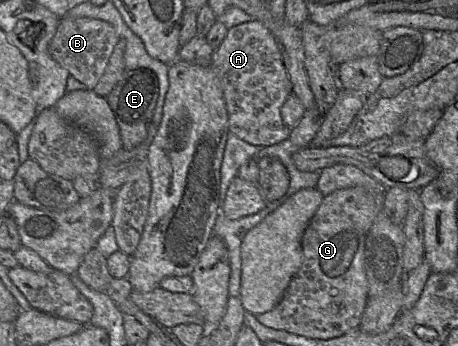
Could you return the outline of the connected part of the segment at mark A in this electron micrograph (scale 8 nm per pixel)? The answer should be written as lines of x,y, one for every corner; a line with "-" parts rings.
250,20
227,29
226,35
212,53
211,67
218,76
228,113
229,133
258,146
269,146
288,139
291,128
283,122
280,109
292,92
287,70
278,43
271,32
258,20

